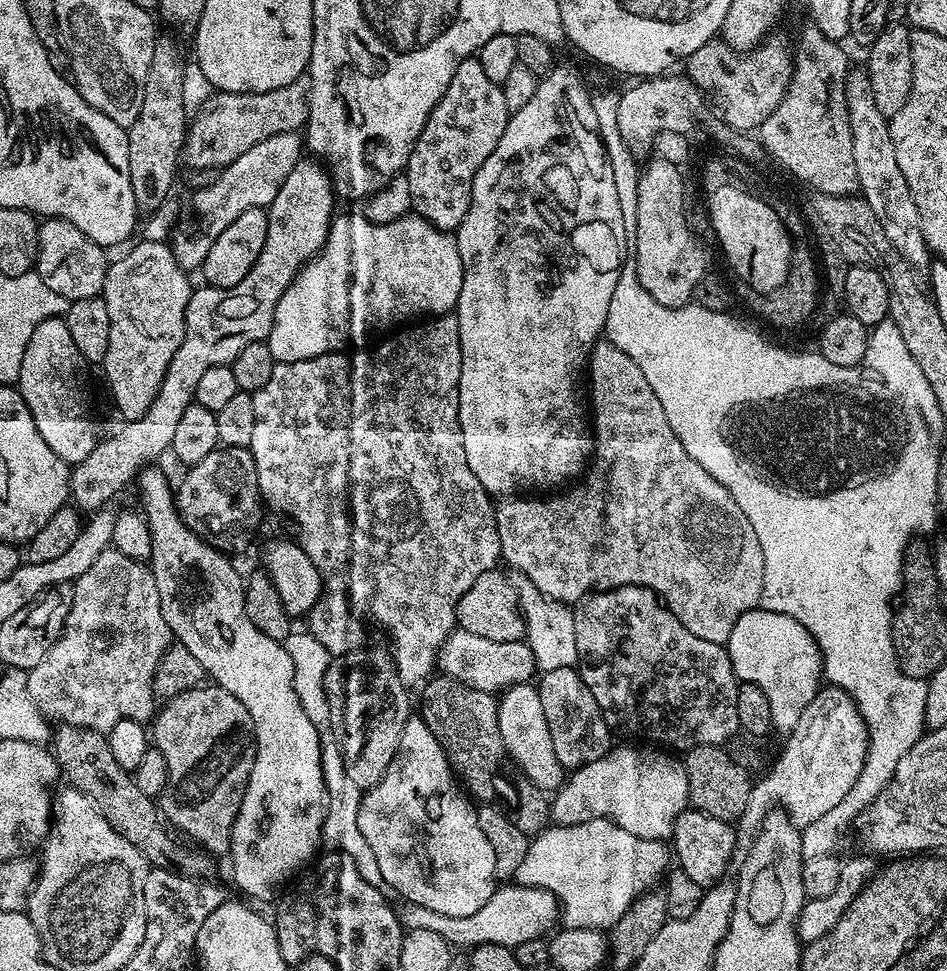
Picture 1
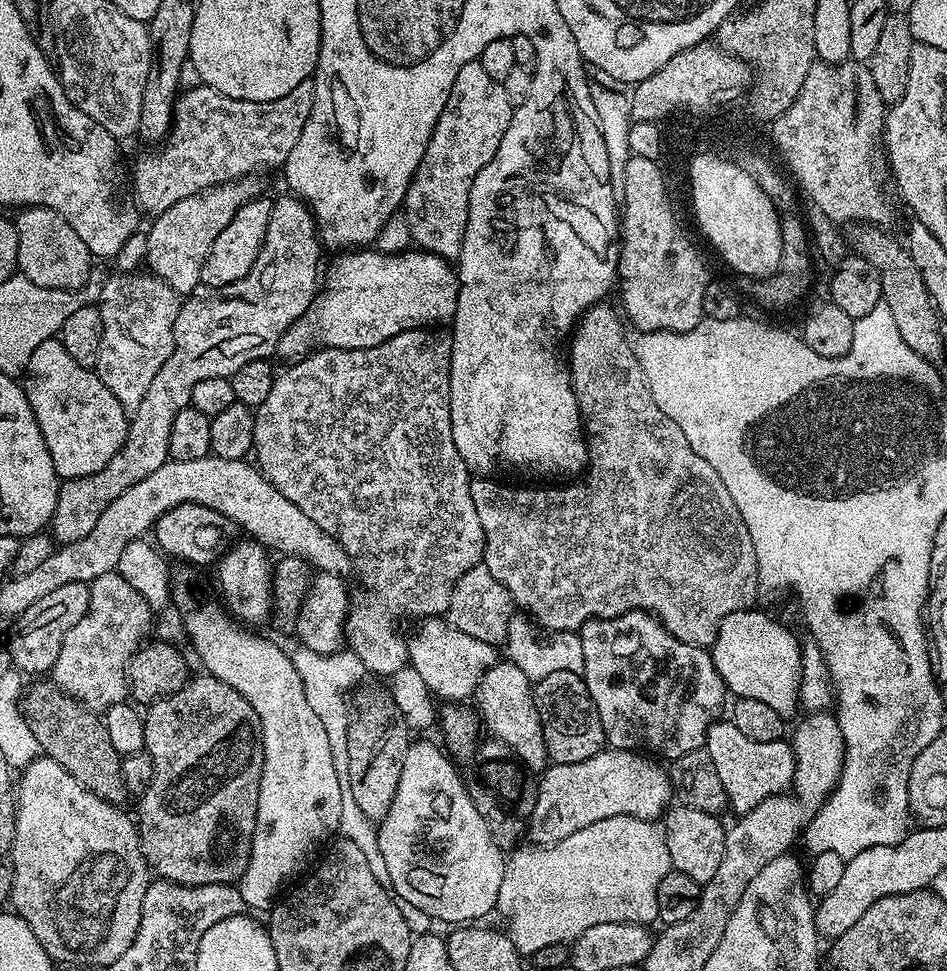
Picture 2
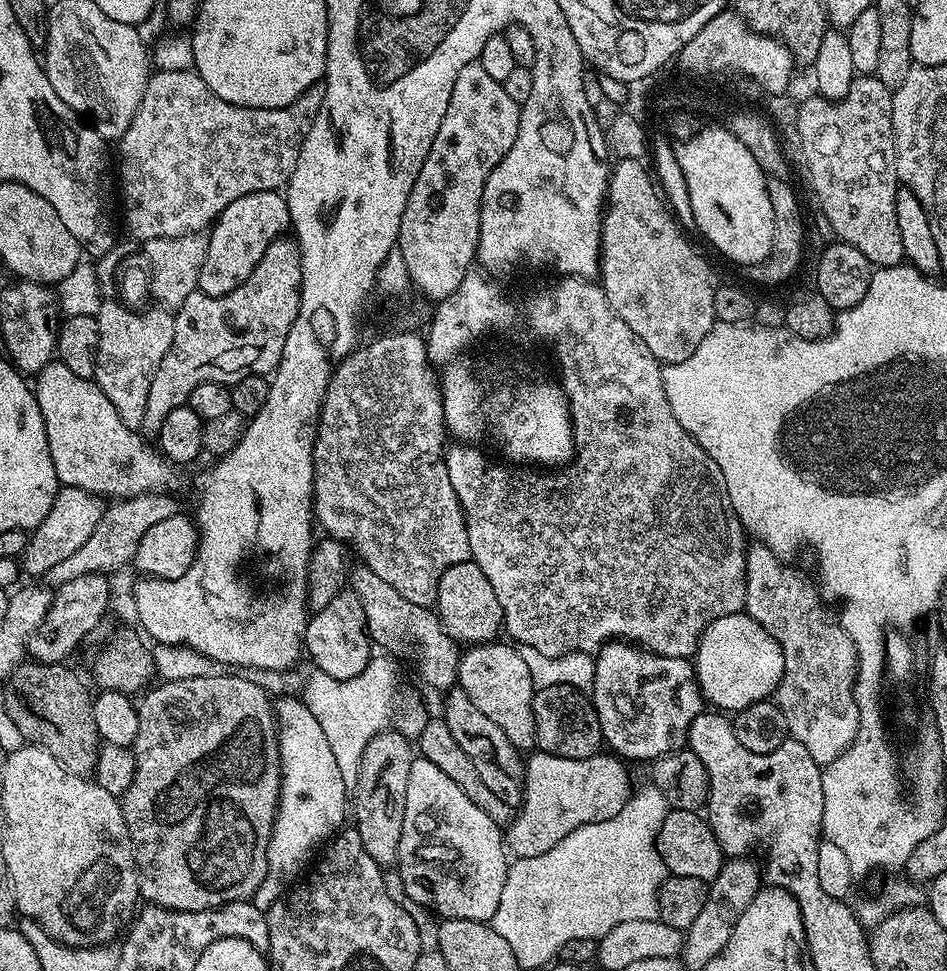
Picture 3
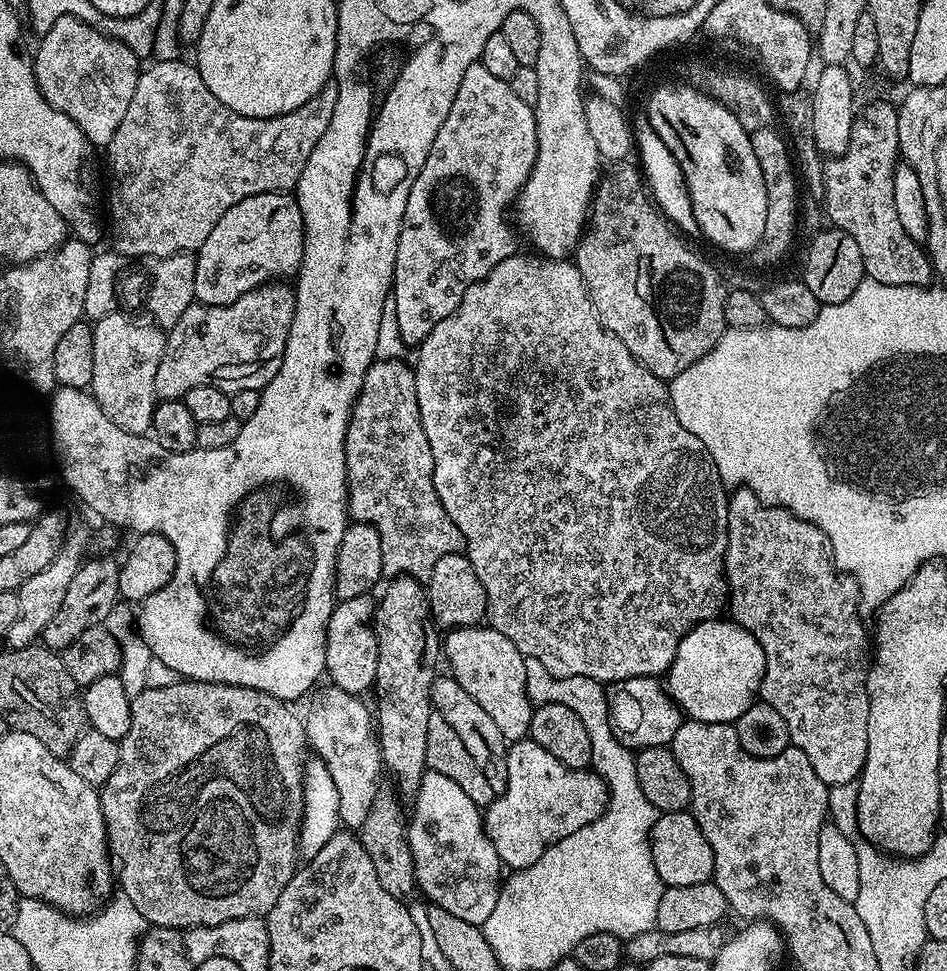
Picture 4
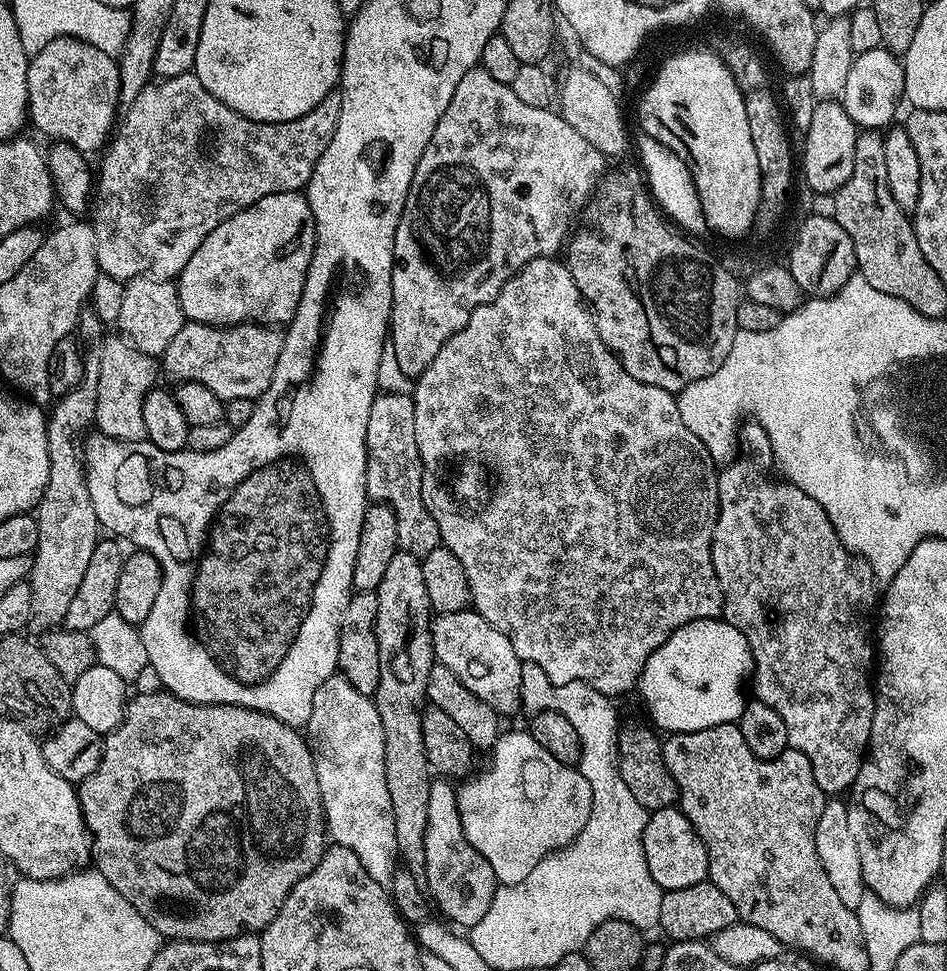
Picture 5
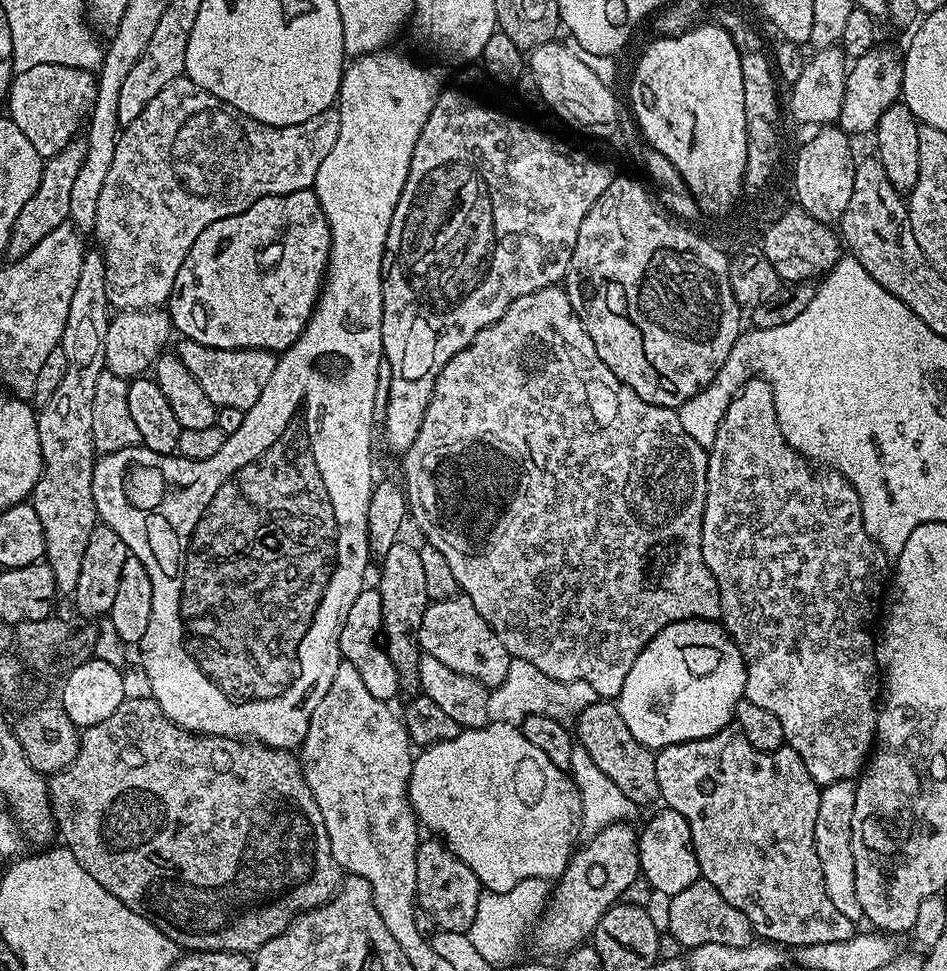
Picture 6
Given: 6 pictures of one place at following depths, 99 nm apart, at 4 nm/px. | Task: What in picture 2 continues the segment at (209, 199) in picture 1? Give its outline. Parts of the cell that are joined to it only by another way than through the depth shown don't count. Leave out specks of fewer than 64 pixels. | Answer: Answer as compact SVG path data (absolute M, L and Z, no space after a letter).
M251 175L225 184L215 184L205 192L182 198L182 202L174 202L174 206L155 217L148 228L148 241L144 244L148 251L147 267L152 275L162 278L162 282L181 294L201 287L202 266L206 262L206 254L210 254L210 246L214 246L214 238L218 238L222 230L226 230L230 218L234 218L234 214L238 214L238 210L246 206L246 202L261 195L260 184L256 180L259 179Z

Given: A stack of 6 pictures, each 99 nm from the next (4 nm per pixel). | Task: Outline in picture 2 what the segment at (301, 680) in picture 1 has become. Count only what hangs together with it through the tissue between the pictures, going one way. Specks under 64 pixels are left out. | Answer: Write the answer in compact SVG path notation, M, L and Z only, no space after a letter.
M303 646L297 647L297 649L297 652L291 653L292 661L298 670L298 678L302 678L302 690L306 690L306 702L310 702L314 714L318 714L322 727L326 729L326 738L330 741L330 754L334 754L334 770L338 770L338 786L342 786L342 818L338 829L339 835L345 840L354 842L354 846L358 846L358 850L362 850L374 878L378 878L378 882L382 882L384 888L391 889L390 873L386 870L382 850L378 850L377 825L364 817L362 810L358 810L358 802L354 802L354 794L350 794L350 782L348 781L350 704L344 701L343 692L350 691L363 676L366 676L365 666L351 650L341 650L334 653L333 656L327 656Z

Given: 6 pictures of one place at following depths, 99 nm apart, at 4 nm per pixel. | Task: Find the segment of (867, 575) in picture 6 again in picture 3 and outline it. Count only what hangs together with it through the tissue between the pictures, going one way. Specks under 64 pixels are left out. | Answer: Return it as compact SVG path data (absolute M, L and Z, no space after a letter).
M753 543L746 551L746 602L744 611L778 646L782 646L784 669L774 693L774 703L782 710L782 718L786 718L786 726L791 739L802 742L806 750L810 750L810 758L821 766L832 764L854 742L860 729L860 711L856 701L856 678L858 675L858 657L856 647L840 625L835 615L828 613L825 597L812 580L800 568L795 568L792 562L785 562L775 556L762 543Z

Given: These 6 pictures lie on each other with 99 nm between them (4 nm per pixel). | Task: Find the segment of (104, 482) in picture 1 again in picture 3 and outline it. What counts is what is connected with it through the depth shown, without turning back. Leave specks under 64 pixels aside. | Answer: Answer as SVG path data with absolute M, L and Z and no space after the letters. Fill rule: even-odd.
M292 238L275 240L262 254L258 266L230 294L225 296L207 296L199 290L190 294L180 308L175 309L174 342L170 342L170 350L166 350L166 358L158 366L154 378L150 382L150 398L146 398L144 411L143 435L155 437L160 431L166 414L178 406L188 403L190 390L202 382L218 382L229 386L237 384L247 376L267 377L275 372L282 358L282 346L286 346L286 334L290 334L290 326L294 326L294 318L298 318L300 309L300 287L302 286L302 258L300 247ZM61 487L54 498L54 506L50 506L50 514L42 518L38 527L31 529L22 557L23 575L47 577L53 566L58 566L58 562L62 562L69 554L75 554L90 539L90 534L94 534L98 522L102 522L105 507L105 497L95 496L81 488Z

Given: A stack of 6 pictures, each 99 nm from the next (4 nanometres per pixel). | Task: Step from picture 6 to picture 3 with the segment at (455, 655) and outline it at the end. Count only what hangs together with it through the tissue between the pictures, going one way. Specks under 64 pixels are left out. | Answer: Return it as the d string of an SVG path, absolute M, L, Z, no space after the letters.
M500 643L478 644L469 647L461 655L458 687L470 694L470 702L474 702L474 706L478 706L478 710L482 710L482 714L486 714L490 722L498 722L498 730L502 730L502 734L510 738L514 747L532 750L536 748L536 727L532 705L534 685L530 670L519 647L511 643Z

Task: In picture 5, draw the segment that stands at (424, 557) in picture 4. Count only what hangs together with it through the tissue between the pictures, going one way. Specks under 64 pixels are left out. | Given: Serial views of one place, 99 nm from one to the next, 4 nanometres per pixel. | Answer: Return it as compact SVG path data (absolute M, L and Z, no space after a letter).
M384 392L370 406L370 422L366 426L366 490L369 501L388 504L398 522L398 548L424 557L430 550L441 547L438 522L422 502L422 462L418 442L414 438L414 406L411 395Z

